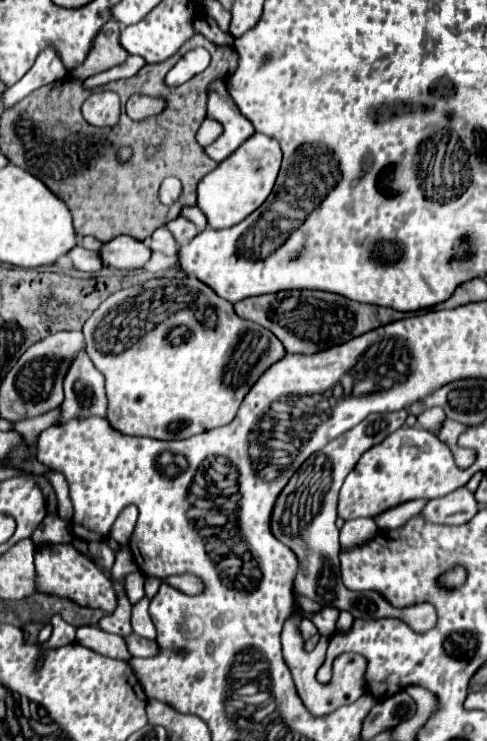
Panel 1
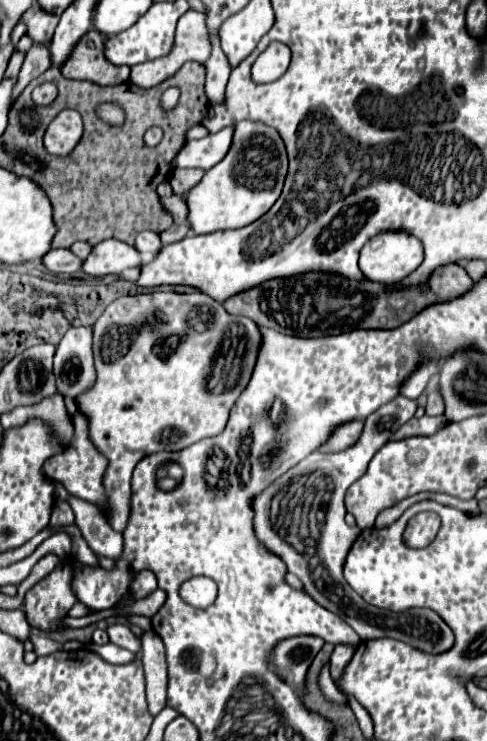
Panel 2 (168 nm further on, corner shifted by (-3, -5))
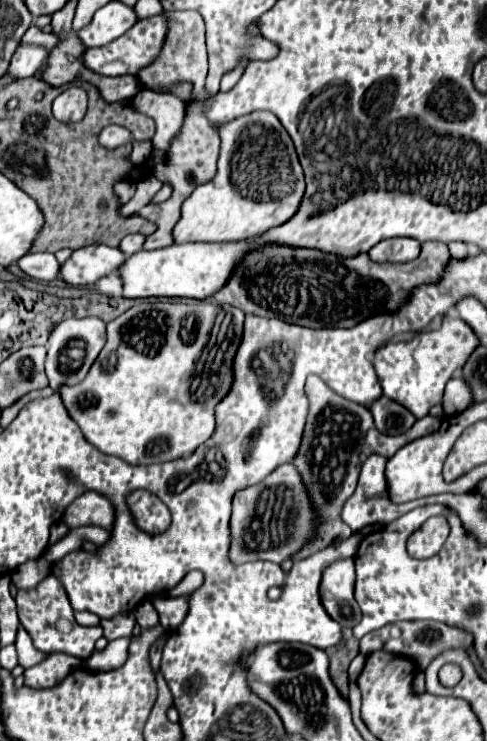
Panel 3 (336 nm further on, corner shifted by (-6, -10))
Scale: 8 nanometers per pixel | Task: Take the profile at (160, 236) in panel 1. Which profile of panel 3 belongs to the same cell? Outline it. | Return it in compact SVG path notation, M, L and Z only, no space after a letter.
M135 233L135 235L125 235L119 243L119 249L125 253L125 255L133 255L135 251L139 251L143 247L143 235Z

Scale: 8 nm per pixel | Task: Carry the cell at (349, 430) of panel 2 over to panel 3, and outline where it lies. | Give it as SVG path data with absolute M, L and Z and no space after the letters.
M311 375L307 379L305 393L309 399L309 415L307 415L303 439L301 439L299 451L293 459L293 465L303 479L311 507L317 513L317 523L315 523L313 539L307 545L303 545L301 551L295 553L295 557L293 557L295 561L305 559L305 557L325 549L333 541L341 541L341 539L347 539L353 535L353 531L341 521L341 509L343 509L343 503L353 495L353 491L357 487L361 465L369 455L377 453L377 455L383 455L389 459L395 455L397 449L401 449L409 441L429 435L429 433L435 433L441 423L437 417L427 415L427 417L415 421L415 425L407 433L391 437L391 435L383 435L375 429L371 411L367 407L361 407L359 403L349 401L349 399L343 399L341 395L331 391L319 377Z

